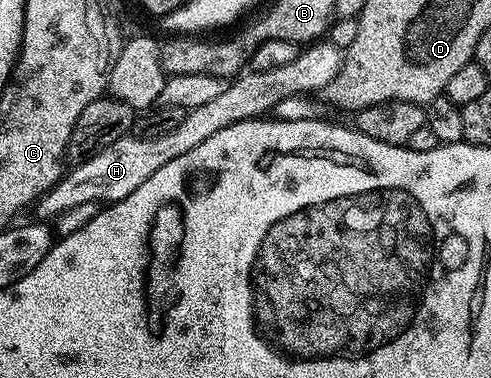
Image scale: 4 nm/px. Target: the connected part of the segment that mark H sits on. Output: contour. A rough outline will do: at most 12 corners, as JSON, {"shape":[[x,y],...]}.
{"shape":[[303,47],[243,71],[159,136],[131,134],[79,160],[33,205],[53,221],[128,198],[160,166],[284,98],[321,93],[343,49]]}

